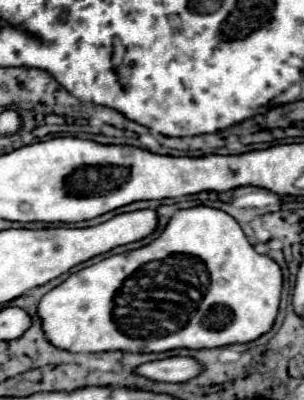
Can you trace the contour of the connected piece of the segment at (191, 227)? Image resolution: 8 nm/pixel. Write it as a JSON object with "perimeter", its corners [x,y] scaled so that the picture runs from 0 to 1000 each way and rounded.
{"perimeter":[[[645,515],[618,525],[586,525],[553,565],[533,575],[533,585],[500,600],[487,615],[428,625],[421,635],[382,635],[329,650],[322,660],[303,660],[250,685],[230,685],[197,715],[171,720],[158,735],[138,740],[125,760],[125,790],[138,800],[145,835],[158,840],[164,860],[184,860],[184,870],[211,870],[224,880],[362,880],[362,875],[401,875],[401,880],[553,880],[572,870],[625,870],[625,875],[658,875],[658,870],[724,870],[750,860],[796,860],[796,855],[829,855],[849,840],[875,835],[901,795],[914,785],[914,760],[921,760],[921,725],[928,725],[928,675],[921,665],[862,635],[842,635],[829,610],[809,600],[796,570],[783,555],[750,540],[730,525],[684,520],[684,515]]]}

